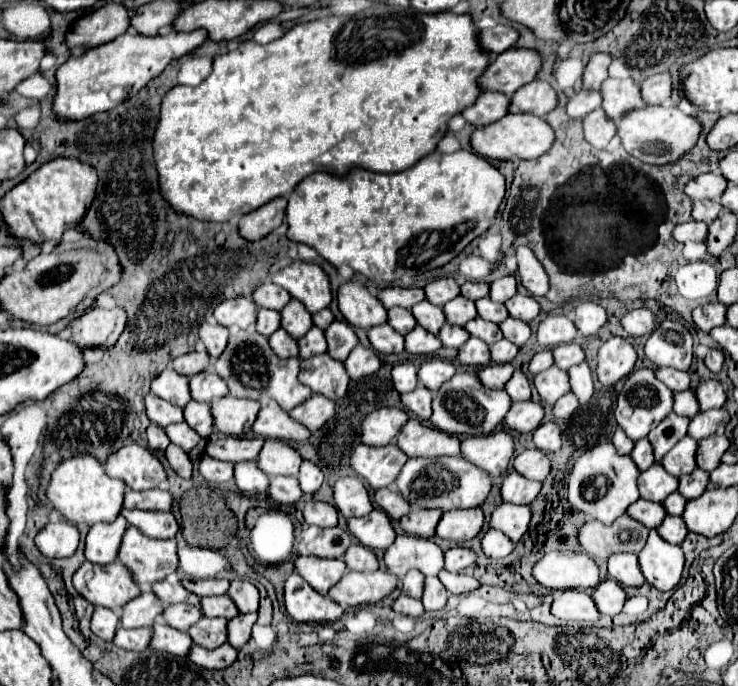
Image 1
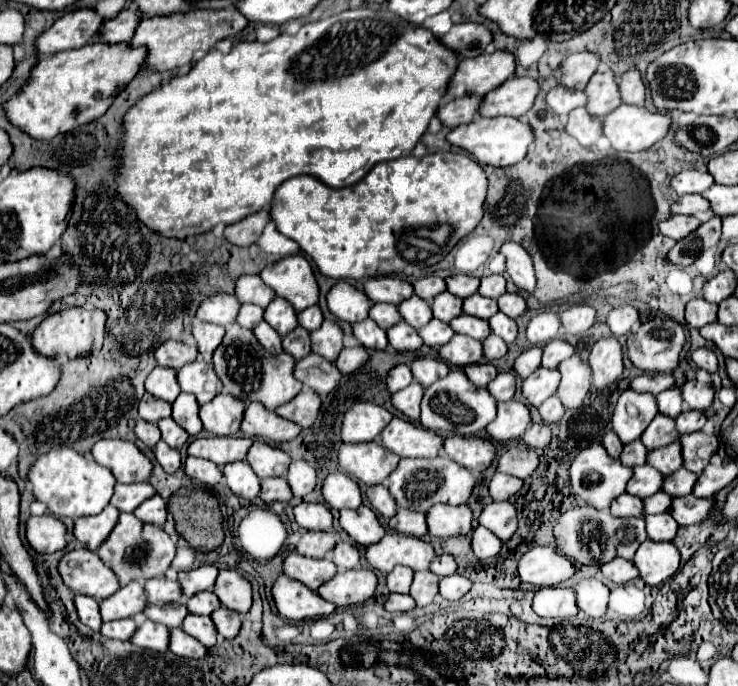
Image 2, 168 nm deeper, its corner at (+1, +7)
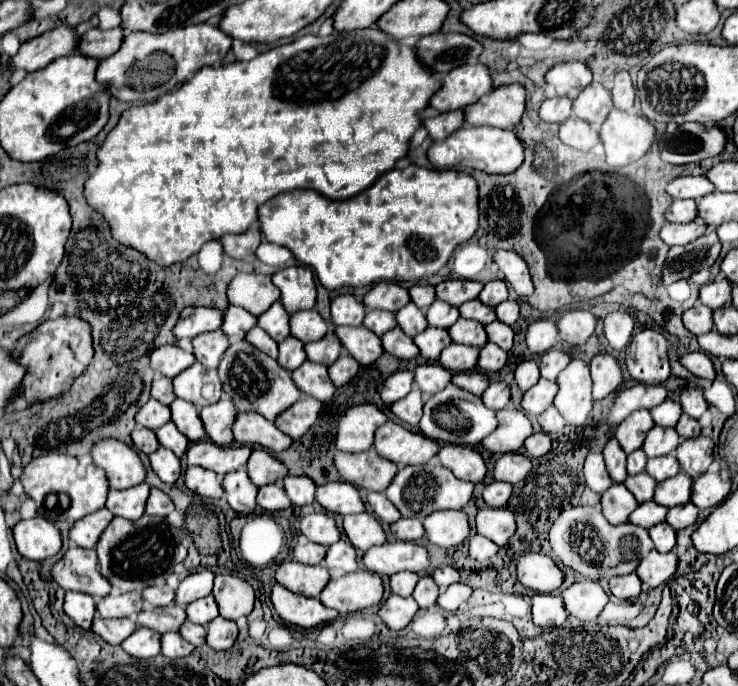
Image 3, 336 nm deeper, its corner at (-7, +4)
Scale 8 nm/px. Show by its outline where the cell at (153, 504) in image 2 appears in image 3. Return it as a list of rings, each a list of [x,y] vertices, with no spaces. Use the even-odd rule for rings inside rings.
[[[151,488],[145,512],[153,516],[167,516],[171,510],[173,510],[173,502],[169,500],[169,496],[157,488]]]

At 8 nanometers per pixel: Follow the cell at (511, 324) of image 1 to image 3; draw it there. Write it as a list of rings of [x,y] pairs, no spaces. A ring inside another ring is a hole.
[[[495,320],[489,326],[485,326],[485,332],[487,332],[487,338],[493,344],[497,344],[499,348],[511,350],[511,346],[513,346],[513,330],[511,330],[511,326],[501,324],[499,320]]]

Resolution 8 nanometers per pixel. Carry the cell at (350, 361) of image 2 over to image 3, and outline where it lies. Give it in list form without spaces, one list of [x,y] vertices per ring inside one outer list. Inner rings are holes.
[[[341,354],[331,366],[329,366],[329,378],[333,380],[333,384],[339,388],[343,384],[347,384],[355,374],[357,374],[359,366],[357,362],[349,356],[349,354]]]

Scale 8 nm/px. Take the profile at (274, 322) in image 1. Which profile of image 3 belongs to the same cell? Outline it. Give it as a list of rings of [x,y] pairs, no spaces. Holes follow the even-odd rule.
[[[229,306],[225,312],[223,312],[223,326],[221,330],[227,334],[227,336],[237,336],[237,338],[243,338],[245,332],[249,332],[249,328],[253,328],[257,322],[255,316],[249,316],[249,312],[245,312],[243,308],[237,308],[237,306]]]

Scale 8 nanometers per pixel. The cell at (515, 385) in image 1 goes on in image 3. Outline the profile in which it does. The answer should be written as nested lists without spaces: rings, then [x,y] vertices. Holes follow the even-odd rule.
[[[493,382],[481,394],[481,400],[487,408],[497,412],[497,410],[503,410],[503,408],[509,406],[509,396],[511,396],[511,392],[509,392],[509,386],[505,382]]]

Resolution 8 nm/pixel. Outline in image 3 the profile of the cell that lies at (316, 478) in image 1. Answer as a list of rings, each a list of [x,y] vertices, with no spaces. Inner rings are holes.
[[[287,476],[283,484],[293,506],[305,506],[315,500],[315,484],[307,476]]]

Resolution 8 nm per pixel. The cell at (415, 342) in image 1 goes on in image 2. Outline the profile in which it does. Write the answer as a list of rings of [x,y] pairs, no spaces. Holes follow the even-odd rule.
[[[405,321],[397,323],[395,327],[391,327],[387,331],[387,337],[389,337],[389,345],[395,351],[417,351],[417,349],[423,347],[423,341],[421,341],[417,329],[413,329]]]

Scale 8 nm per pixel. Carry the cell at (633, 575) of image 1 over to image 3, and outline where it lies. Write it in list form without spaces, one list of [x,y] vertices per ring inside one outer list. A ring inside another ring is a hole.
[[[635,572],[629,576],[615,576],[613,580],[609,580],[609,590],[621,600],[635,600],[641,594],[641,580]]]

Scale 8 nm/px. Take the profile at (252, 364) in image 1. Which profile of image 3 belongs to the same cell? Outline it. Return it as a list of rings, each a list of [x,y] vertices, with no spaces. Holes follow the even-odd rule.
[[[231,340],[231,346],[225,350],[217,370],[223,392],[233,400],[239,412],[259,412],[267,420],[273,420],[301,398],[301,390],[293,384],[291,372],[281,370],[273,358],[257,352],[257,348],[245,344],[245,340]]]

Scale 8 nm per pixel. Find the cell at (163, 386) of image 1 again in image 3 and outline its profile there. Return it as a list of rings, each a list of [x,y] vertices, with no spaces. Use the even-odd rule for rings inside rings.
[[[155,376],[153,386],[151,386],[151,396],[153,396],[155,400],[159,400],[161,404],[169,406],[169,404],[175,400],[171,380],[165,380],[165,376]]]

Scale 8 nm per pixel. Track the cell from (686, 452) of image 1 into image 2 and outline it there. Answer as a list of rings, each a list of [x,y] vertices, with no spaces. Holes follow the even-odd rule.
[[[677,439],[677,441],[673,441],[673,443],[669,443],[661,449],[649,451],[647,461],[649,461],[649,465],[653,465],[655,469],[659,469],[665,475],[677,471],[683,465],[683,461],[681,461],[681,441]]]

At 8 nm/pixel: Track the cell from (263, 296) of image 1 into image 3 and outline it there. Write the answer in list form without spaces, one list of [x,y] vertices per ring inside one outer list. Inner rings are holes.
[[[241,272],[229,282],[227,300],[233,306],[245,308],[253,316],[261,316],[273,302],[279,300],[279,292],[271,282],[271,276]]]

